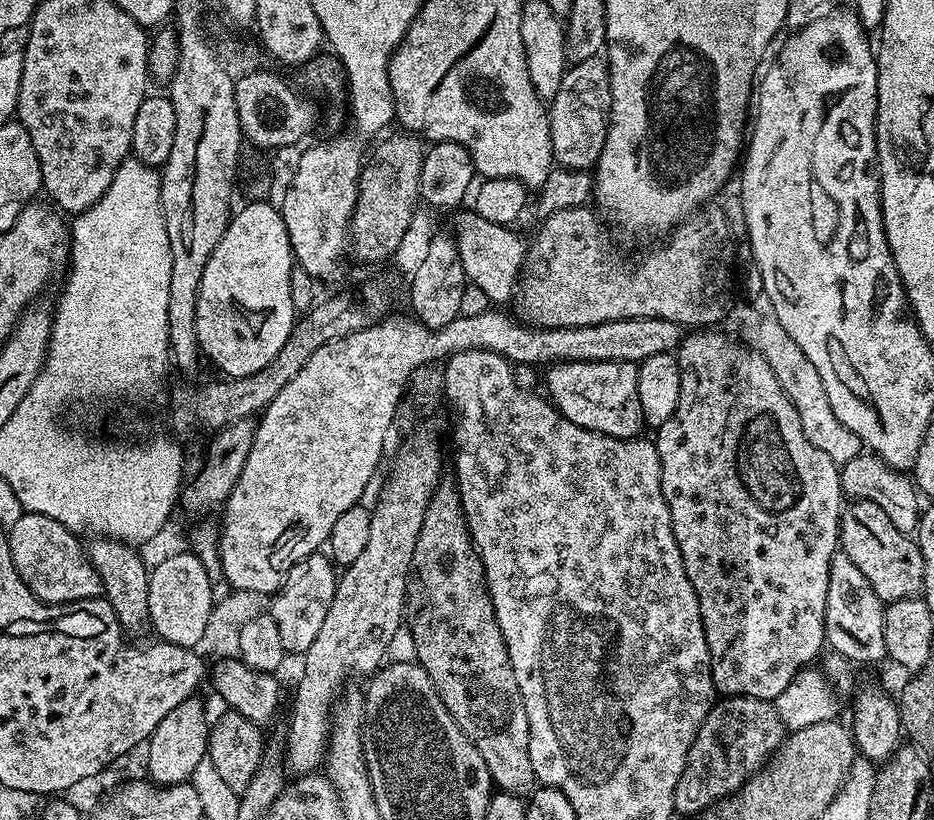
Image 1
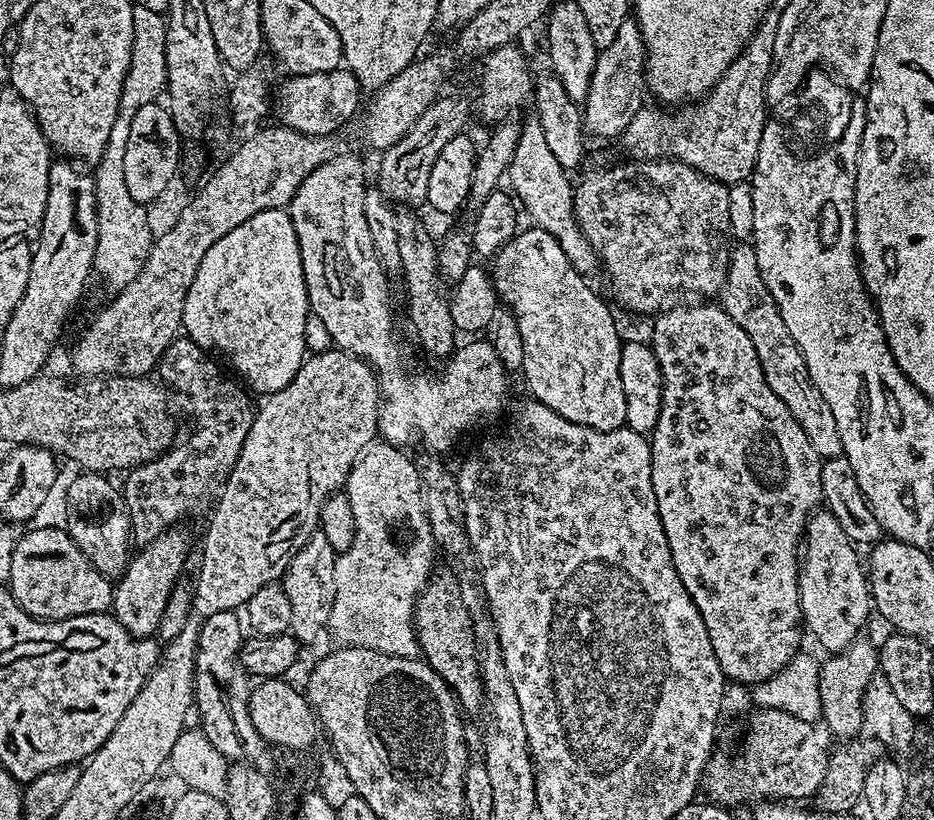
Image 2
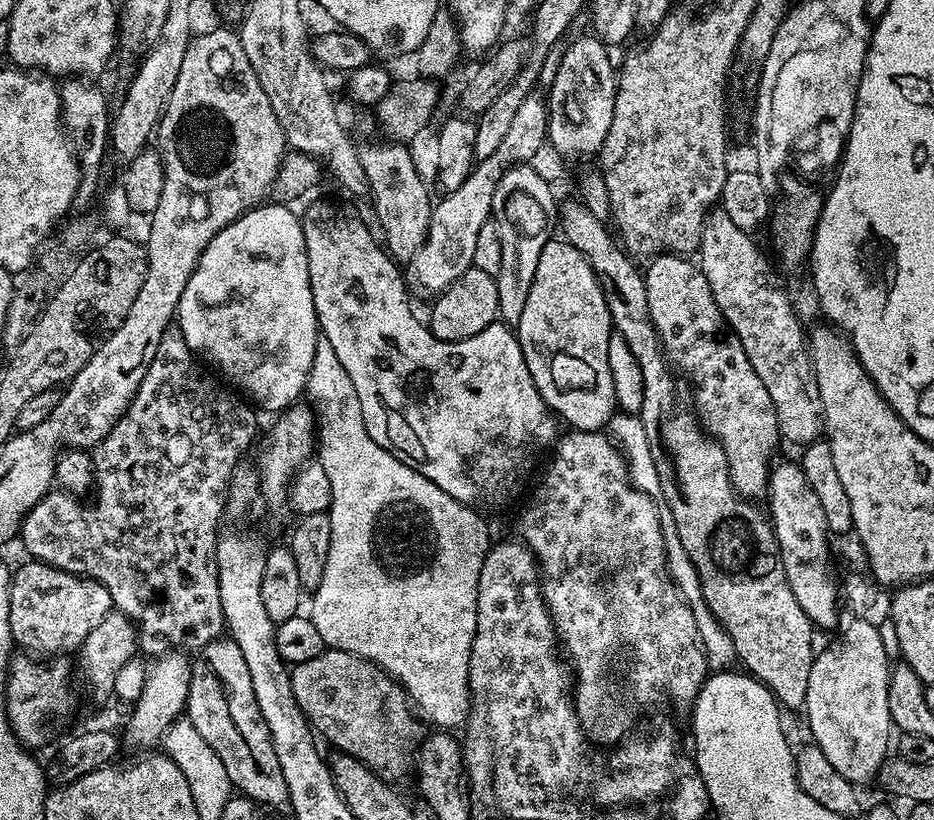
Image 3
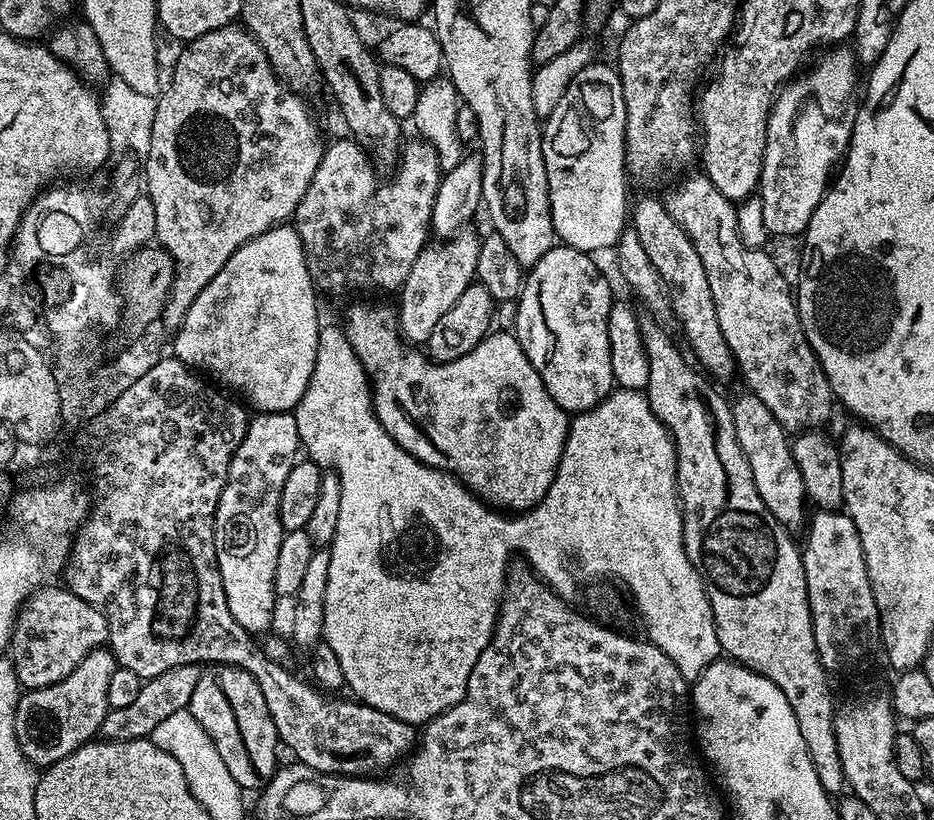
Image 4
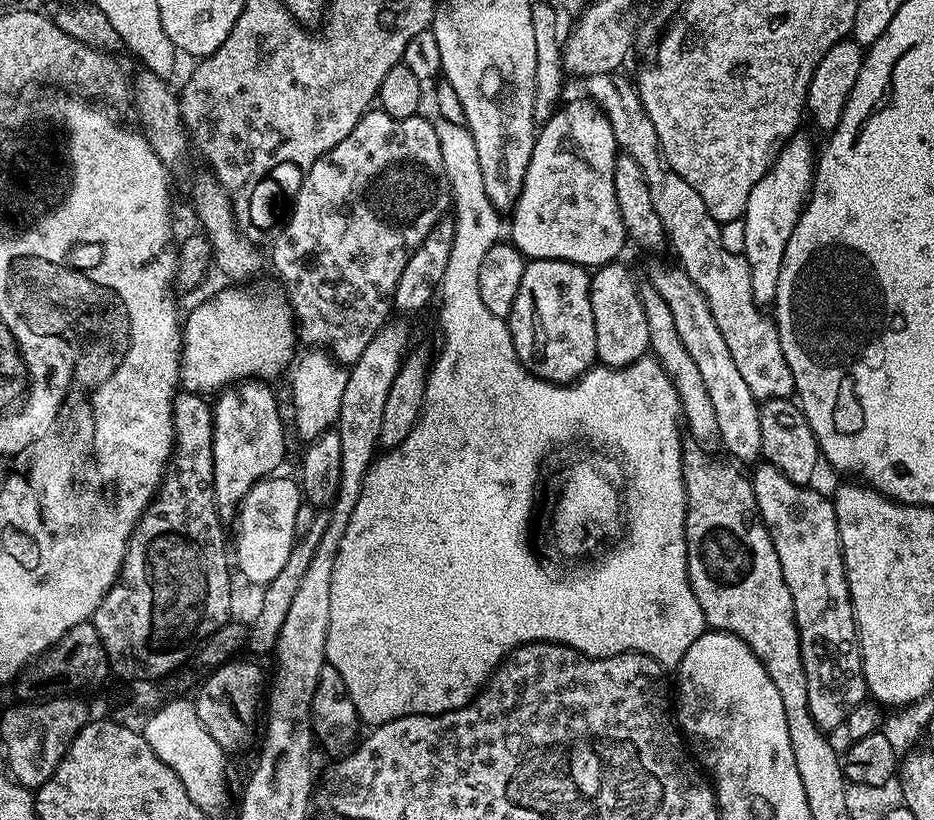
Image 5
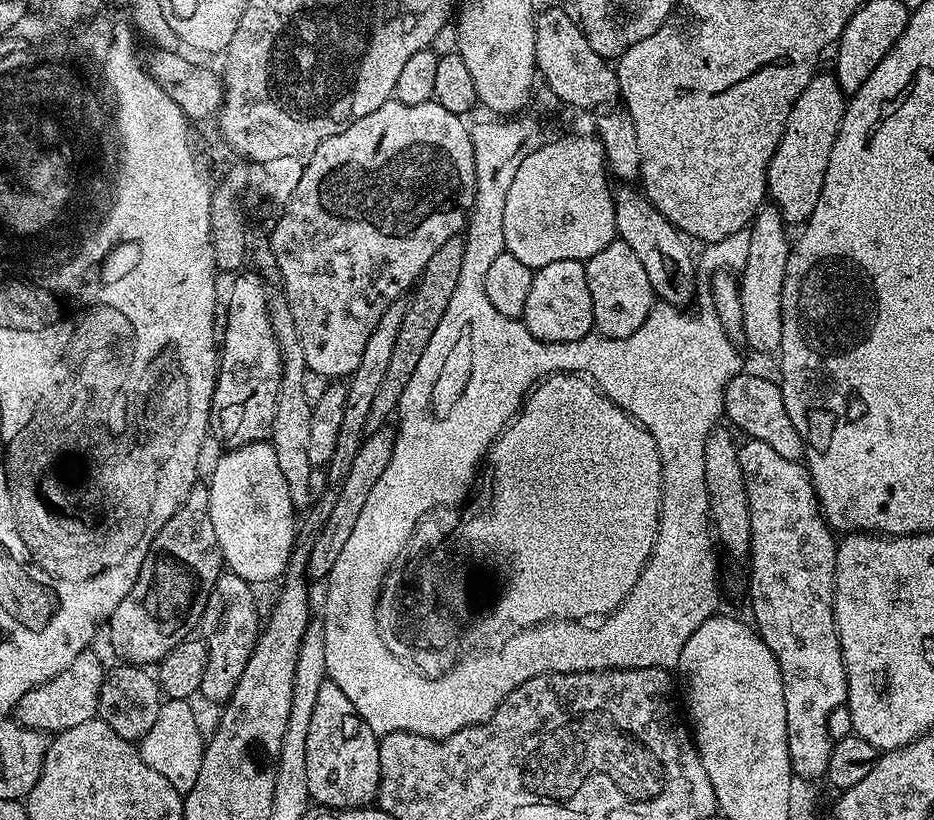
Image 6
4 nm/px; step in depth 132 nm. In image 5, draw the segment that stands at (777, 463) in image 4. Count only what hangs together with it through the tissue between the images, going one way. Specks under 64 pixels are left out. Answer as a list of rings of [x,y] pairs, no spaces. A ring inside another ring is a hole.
[[[675,263],[672,264],[650,265],[647,279],[658,290],[658,294],[666,298],[666,306],[670,306],[670,315],[674,317],[674,327],[678,329],[678,338],[682,338],[682,346],[686,346],[690,358],[698,362],[698,371],[702,373],[702,382],[706,382],[706,391],[710,394],[710,402],[718,418],[719,443],[728,447],[729,457],[759,461],[762,456],[760,404],[734,363],[730,346],[726,346],[726,338],[722,338],[722,330],[718,330],[718,322],[714,322],[714,314],[702,290],[698,290],[690,274],[686,274]]]

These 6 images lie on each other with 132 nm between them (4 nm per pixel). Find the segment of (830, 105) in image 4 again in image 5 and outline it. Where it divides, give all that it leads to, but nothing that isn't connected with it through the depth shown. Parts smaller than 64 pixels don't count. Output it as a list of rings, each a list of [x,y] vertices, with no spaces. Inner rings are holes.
[[[793,134],[779,145],[768,173],[760,179],[758,186],[754,186],[754,190],[750,190],[742,217],[745,224],[745,248],[742,255],[748,259],[752,293],[761,306],[771,305],[776,299],[778,274],[786,254],[786,242],[790,242],[790,234],[794,234],[794,226],[812,190],[814,152],[812,156],[811,142],[800,135]]]

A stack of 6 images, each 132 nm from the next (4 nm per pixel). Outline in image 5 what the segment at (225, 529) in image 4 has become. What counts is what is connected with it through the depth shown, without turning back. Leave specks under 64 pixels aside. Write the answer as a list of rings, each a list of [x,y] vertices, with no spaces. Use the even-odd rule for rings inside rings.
[[[237,382],[225,387],[212,408],[212,453],[217,509],[235,509],[252,485],[277,471],[284,460],[284,426],[276,410],[276,396],[264,382]]]

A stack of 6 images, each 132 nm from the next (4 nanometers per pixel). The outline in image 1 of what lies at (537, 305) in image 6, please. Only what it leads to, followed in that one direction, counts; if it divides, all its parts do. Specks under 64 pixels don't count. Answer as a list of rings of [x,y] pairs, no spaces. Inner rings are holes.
[[[460,210],[455,213],[456,216],[456,232],[454,231],[454,239],[456,242],[458,254],[461,256],[462,270],[465,271],[465,278],[469,285],[477,287],[486,294],[486,298],[496,306],[504,306],[508,299],[513,299],[514,293],[518,288],[520,273],[524,266],[524,258],[528,254],[528,244],[518,233],[507,224],[495,224],[494,222],[486,222],[486,218],[482,218],[476,211]],[[570,360],[556,362],[547,369],[548,392],[551,403],[557,412],[570,422],[582,426],[588,432],[601,432],[619,440],[631,440],[641,435],[640,428],[645,427],[642,418],[642,402],[638,402],[637,365],[623,360]]]

